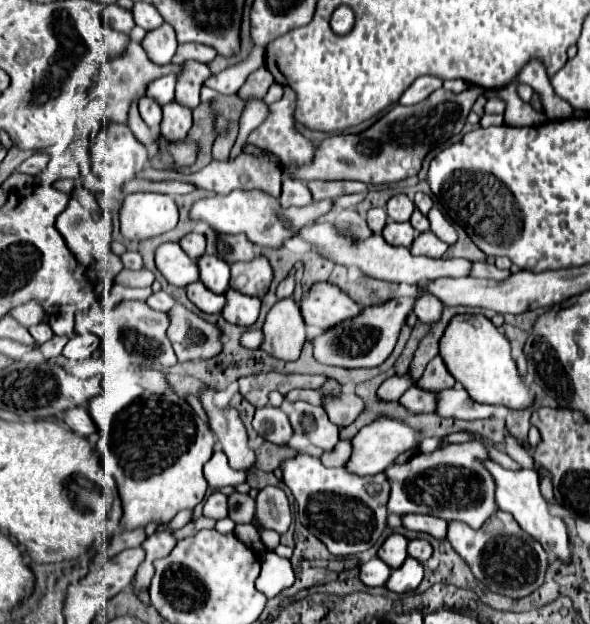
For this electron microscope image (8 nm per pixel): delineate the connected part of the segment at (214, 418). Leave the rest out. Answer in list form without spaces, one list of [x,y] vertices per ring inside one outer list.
[[[206,387],[202,391],[202,407],[210,417],[210,429],[216,433],[228,463],[236,471],[250,471],[256,465],[254,451],[248,449],[246,429],[236,413],[236,409],[220,409],[214,405],[214,391]]]

